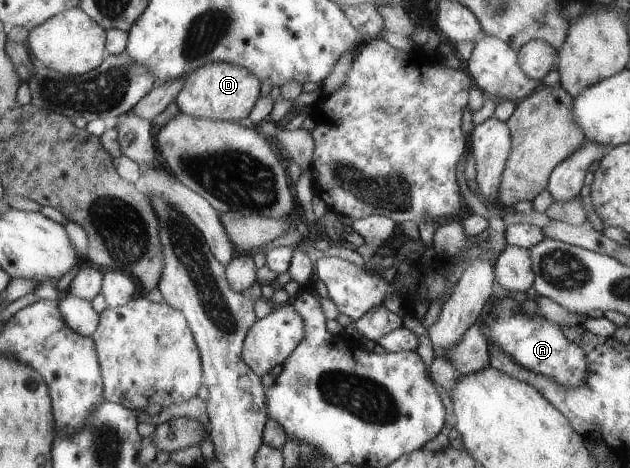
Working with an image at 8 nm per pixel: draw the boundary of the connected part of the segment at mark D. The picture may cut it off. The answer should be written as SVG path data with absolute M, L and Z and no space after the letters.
M215 61L204 64L186 76L183 88L176 96L173 105L179 107L181 112L194 117L230 121L243 120L251 114L253 105L264 93L264 87L260 83L259 77L252 75L247 68L227 61Z

